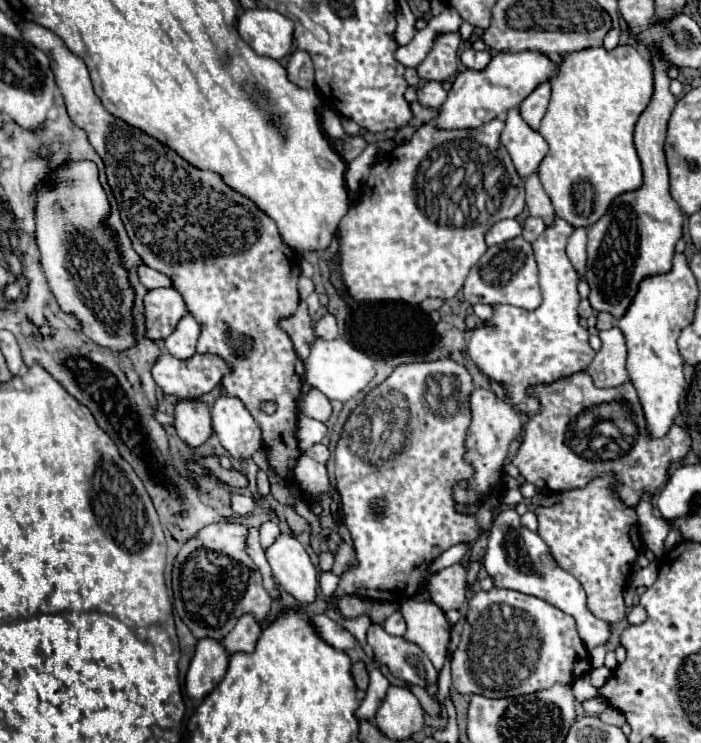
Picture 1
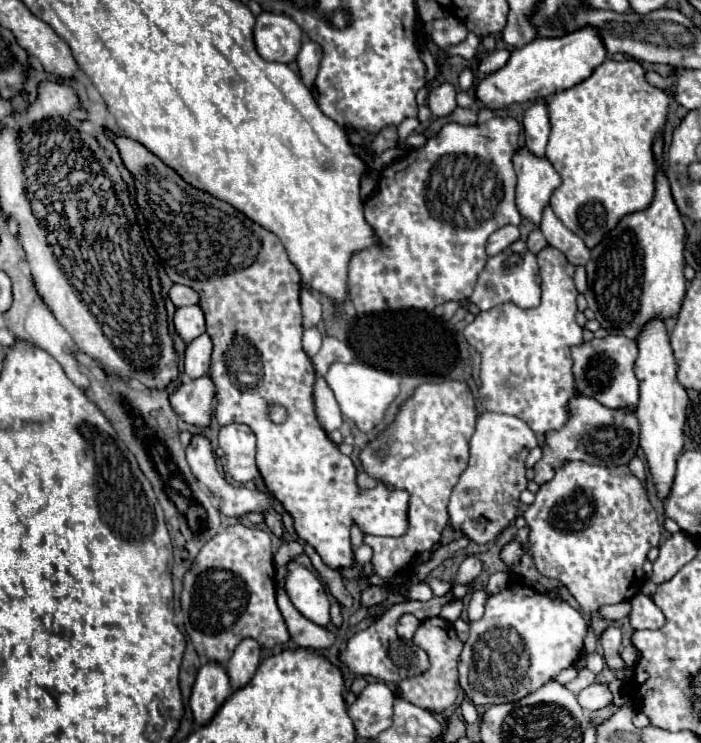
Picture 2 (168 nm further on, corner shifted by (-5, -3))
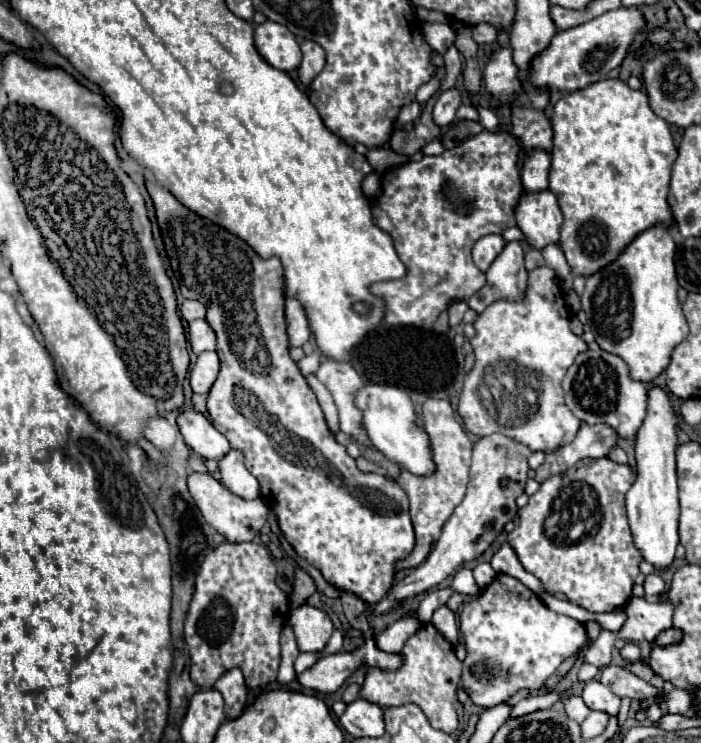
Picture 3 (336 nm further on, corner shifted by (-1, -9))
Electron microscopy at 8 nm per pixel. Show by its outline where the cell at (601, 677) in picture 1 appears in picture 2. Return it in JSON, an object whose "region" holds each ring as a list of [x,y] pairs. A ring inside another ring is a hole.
{"region":[[[593,683],[577,695],[577,701],[585,713],[593,713],[611,703],[611,691],[603,683]]]}

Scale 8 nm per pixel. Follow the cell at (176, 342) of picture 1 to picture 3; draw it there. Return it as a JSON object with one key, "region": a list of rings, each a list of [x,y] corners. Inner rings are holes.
{"region":[[[203,351],[197,355],[195,365],[189,369],[189,383],[195,393],[207,393],[217,379],[219,373],[219,357],[215,351]]]}

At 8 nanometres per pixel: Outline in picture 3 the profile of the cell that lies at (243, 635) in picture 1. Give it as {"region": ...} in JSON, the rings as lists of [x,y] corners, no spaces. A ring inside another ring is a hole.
{"region":[[[233,667],[233,669],[225,671],[225,673],[217,679],[215,689],[217,689],[217,691],[223,695],[223,699],[225,699],[225,715],[227,715],[229,719],[235,719],[235,717],[243,711],[243,707],[245,707],[245,703],[247,703],[247,695],[249,695],[249,687],[247,687],[247,683],[245,683],[245,679],[243,679],[241,669],[239,669],[239,667]]]}

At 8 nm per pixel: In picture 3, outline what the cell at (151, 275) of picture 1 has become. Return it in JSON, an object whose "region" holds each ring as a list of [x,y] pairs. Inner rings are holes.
{"region":[[[185,299],[181,303],[181,315],[185,321],[193,321],[193,319],[203,319],[205,317],[205,307],[199,301],[193,299]]]}

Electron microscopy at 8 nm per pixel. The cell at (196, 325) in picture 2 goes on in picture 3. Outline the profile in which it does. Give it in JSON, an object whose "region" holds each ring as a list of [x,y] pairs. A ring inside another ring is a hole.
{"region":[[[195,319],[189,323],[189,343],[191,343],[193,353],[197,353],[197,355],[201,351],[213,351],[215,349],[215,333],[203,319]]]}

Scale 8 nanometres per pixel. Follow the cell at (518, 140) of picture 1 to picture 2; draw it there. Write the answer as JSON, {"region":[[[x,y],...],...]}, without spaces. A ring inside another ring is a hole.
{"region":[[[519,149],[519,153],[515,153],[515,173],[517,209],[521,217],[539,225],[543,209],[549,205],[553,191],[561,185],[561,177],[545,157],[531,157],[527,149]]]}

